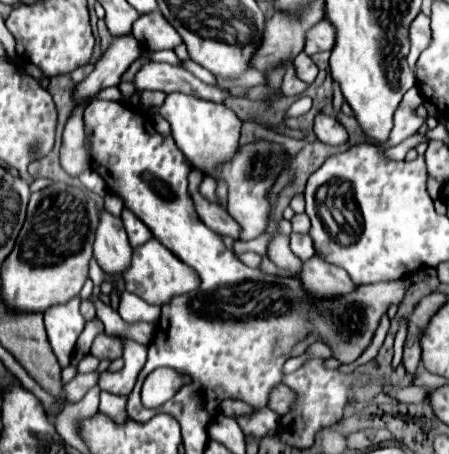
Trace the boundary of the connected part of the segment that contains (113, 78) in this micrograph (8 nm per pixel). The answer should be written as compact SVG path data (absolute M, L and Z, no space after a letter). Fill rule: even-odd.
M114 36L108 50L102 54L102 58L96 62L94 72L78 82L76 86L76 100L82 102L84 98L94 96L98 90L108 86L118 86L120 76L126 72L126 68L142 54L142 46L138 40L130 36Z

